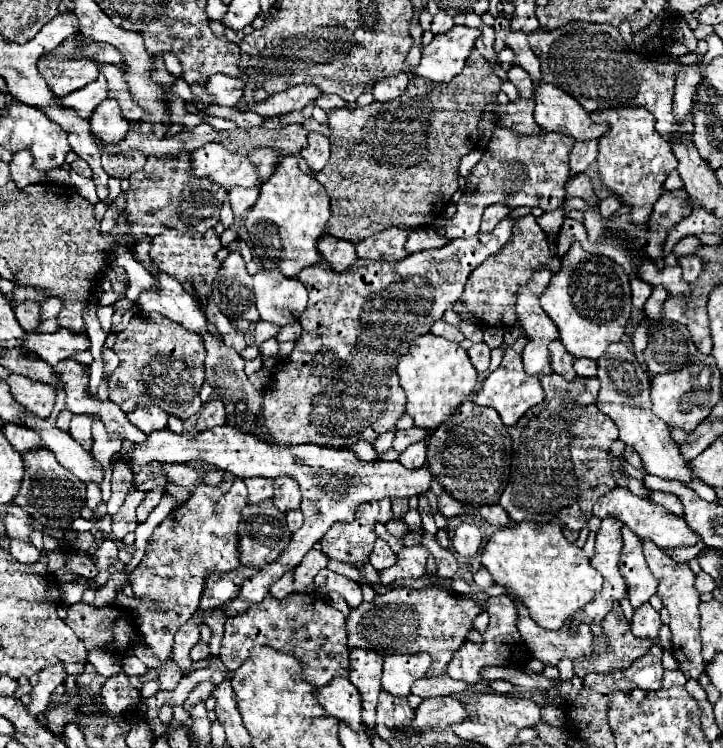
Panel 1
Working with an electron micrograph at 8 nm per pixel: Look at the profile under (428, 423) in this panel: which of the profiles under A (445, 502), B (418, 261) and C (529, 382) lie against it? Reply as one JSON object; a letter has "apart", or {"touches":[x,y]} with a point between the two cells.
{"A":"apart","B":{"touches":[396,368]},"C":{"touches":[474,392]}}

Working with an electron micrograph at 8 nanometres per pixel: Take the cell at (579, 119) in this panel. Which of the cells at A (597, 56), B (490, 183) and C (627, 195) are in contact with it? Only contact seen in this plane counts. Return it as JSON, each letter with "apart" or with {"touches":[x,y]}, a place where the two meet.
{"A":{"touches":[567,93]},"B":{"touches":[560,133]},"C":{"touches":[600,123]}}

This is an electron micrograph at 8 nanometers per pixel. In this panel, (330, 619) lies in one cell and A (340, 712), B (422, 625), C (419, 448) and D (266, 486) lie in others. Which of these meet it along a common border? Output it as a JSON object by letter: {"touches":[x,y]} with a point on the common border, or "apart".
{"A":{"touches":[330,680]},"B":{"touches":[346,635]},"C":"apart","D":"apart"}

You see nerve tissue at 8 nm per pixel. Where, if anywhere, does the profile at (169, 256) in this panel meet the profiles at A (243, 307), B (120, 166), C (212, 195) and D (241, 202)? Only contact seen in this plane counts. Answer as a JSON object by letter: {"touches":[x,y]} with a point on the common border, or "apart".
{"A":{"touches":[213,278]},"B":"apart","C":{"touches":[181,231]},"D":"apart"}

